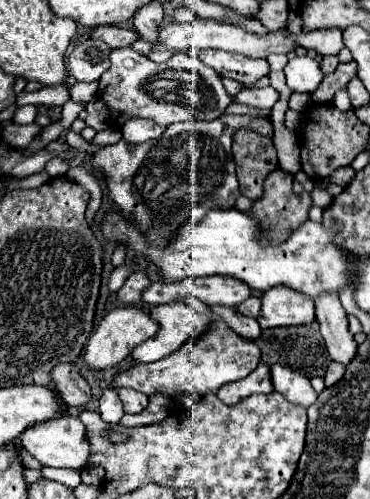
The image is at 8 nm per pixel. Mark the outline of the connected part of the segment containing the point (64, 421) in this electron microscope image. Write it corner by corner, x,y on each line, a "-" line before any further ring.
62,415
58,419
36,423
36,425
28,427
26,431
22,431
18,441
34,459
38,459
42,465
48,465
48,467
82,469
86,465
88,455
90,455
82,423
76,417
70,417
70,415

